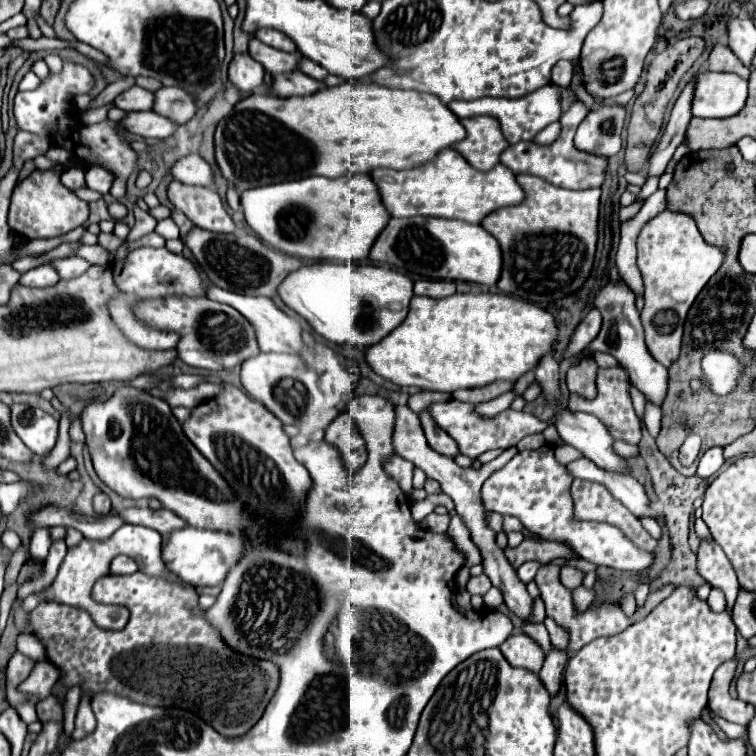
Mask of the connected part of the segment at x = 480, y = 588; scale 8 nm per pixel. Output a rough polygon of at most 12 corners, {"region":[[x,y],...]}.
{"region":[[486,575],[470,577],[466,589],[484,595],[492,587]]}

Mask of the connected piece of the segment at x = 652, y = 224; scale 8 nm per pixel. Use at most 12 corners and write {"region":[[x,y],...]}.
{"region":[[664,209],[638,235],[640,313],[648,351],[680,357],[682,325],[658,311],[686,317],[724,255],[694,219]]}

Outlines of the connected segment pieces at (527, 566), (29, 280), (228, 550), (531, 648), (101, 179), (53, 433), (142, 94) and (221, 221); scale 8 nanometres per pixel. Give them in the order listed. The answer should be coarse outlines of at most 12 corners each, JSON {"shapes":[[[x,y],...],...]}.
{"shapes":[[[528,561],[517,569],[517,575],[527,584],[534,579],[541,563]],[[40,265],[20,277],[26,287],[48,287],[60,281],[52,265]],[[196,527],[170,533],[162,561],[196,587],[222,585],[244,539]],[[514,633],[500,645],[512,667],[538,673],[544,653],[528,635]],[[98,165],[86,169],[86,185],[110,193],[112,175]],[[12,405],[12,427],[28,449],[46,457],[58,419]],[[134,85],[116,97],[122,111],[148,111],[154,93]],[[172,181],[168,199],[194,225],[236,231],[214,189]]]}

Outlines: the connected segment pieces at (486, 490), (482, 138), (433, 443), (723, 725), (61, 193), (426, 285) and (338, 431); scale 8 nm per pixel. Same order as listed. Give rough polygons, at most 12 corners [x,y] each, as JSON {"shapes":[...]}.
{"shapes":[[[554,447],[516,453],[482,487],[518,517],[582,559],[634,573],[656,555],[614,525],[574,521],[574,477]],[[494,117],[460,121],[456,151],[478,171],[490,171],[508,147]],[[428,411],[420,415],[428,445],[454,459],[458,445],[440,431]],[[710,711],[714,723],[726,733],[726,737],[746,735],[746,727],[718,717]],[[36,169],[18,181],[8,225],[28,241],[84,225],[88,203]],[[416,281],[414,295],[448,297],[454,281]],[[348,411],[328,425],[324,441],[340,449],[348,473],[368,459]]]}

